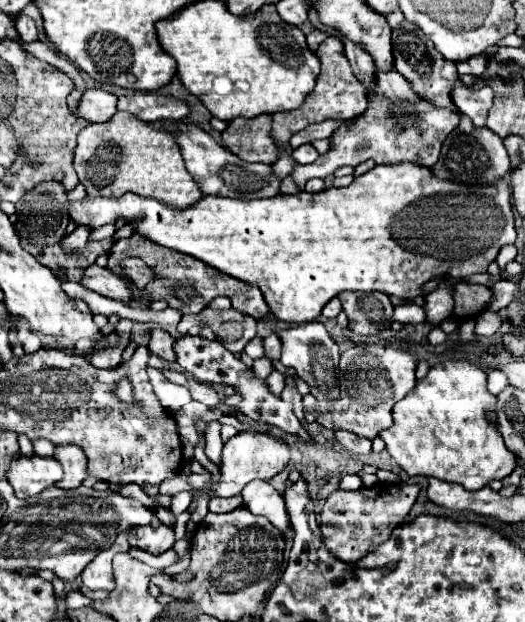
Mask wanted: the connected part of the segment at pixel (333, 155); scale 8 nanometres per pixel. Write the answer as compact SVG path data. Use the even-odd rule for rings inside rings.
M392 69L390 73L382 71L376 73L378 73L378 93L368 95L366 113L362 113L352 127L340 127L338 131L334 131L334 135L330 137L332 143L330 151L318 157L318 161L310 165L300 165L300 163L294 165L290 177L294 179L300 191L308 179L314 177L324 179L342 165L356 167L368 159L374 159L376 163L412 161L426 167L432 167L438 161L442 143L452 133L452 129L458 127L460 117L450 109L440 109L424 99L418 99L412 85L398 71Z

